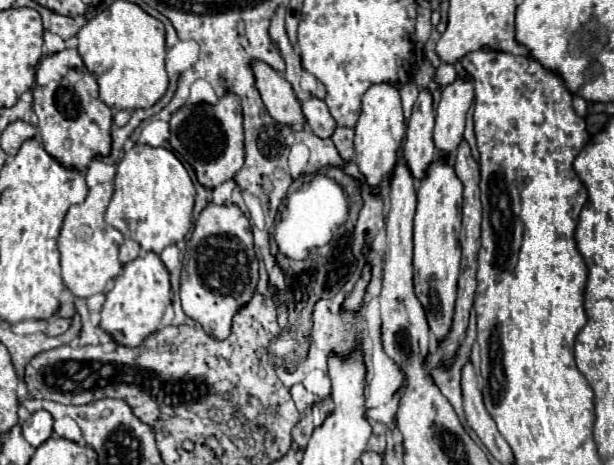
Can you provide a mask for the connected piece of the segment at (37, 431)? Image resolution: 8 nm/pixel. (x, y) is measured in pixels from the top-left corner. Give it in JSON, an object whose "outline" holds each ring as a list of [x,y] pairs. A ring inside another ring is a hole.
{"outline":[[[36,411],[24,425],[22,435],[32,447],[40,447],[46,439],[52,437],[52,415],[48,411]]]}

